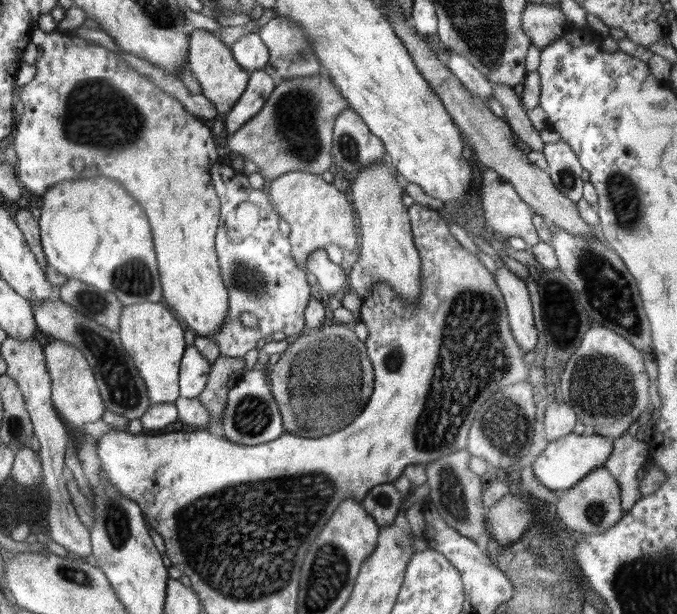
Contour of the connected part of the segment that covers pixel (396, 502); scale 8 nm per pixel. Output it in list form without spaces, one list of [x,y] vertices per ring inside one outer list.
[[[393,483],[374,486],[361,500],[362,508],[378,524],[379,528],[390,526],[399,514],[402,498]]]

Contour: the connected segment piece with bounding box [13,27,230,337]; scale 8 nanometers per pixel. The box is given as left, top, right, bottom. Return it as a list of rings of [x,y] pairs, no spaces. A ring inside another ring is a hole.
[[[38,27],[33,29],[31,33],[30,43],[40,45],[42,47],[42,55],[38,58],[34,65],[36,70],[32,81],[21,87],[17,92],[17,100],[21,100],[24,104],[24,112],[20,115],[20,120],[16,124],[16,134],[14,135],[14,150],[18,156],[18,164],[15,166],[15,177],[20,179],[22,186],[32,192],[33,195],[42,196],[50,186],[64,182],[64,180],[74,180],[74,178],[82,178],[86,174],[86,178],[92,176],[106,176],[116,180],[130,196],[134,196],[140,206],[146,210],[148,222],[151,226],[153,235],[153,244],[157,257],[157,266],[159,269],[159,278],[161,281],[162,295],[166,302],[172,306],[174,312],[182,318],[185,328],[192,328],[196,336],[210,337],[216,334],[222,324],[226,322],[226,318],[230,313],[228,289],[222,281],[220,266],[218,265],[218,256],[215,250],[215,235],[220,224],[220,201],[216,194],[214,184],[212,184],[210,168],[214,162],[221,159],[216,151],[216,143],[213,137],[213,131],[204,123],[198,120],[197,116],[184,110],[184,106],[170,94],[166,94],[164,90],[160,90],[152,80],[148,80],[146,76],[138,74],[136,70],[132,70],[124,58],[114,51],[110,51],[105,47],[98,45],[89,40],[78,38],[75,34],[64,35],[63,33],[50,32],[47,34]]]

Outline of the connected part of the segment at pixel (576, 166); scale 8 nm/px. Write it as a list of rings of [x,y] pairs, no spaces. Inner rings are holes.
[[[564,141],[544,143],[542,150],[552,184],[566,196],[577,203],[582,198],[582,165],[570,145]]]

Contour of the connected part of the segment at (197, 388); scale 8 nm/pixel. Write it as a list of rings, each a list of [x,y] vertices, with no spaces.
[[[187,346],[179,367],[179,396],[197,398],[206,387],[211,365],[193,346]]]

